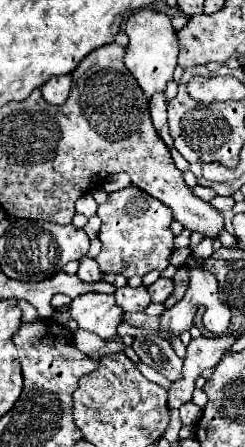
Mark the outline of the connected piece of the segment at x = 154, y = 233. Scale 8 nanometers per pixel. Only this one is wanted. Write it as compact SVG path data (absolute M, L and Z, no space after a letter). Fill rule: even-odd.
M135 185L119 189L109 195L109 199L99 205L97 215L103 225L99 231L99 239L103 243L101 253L95 257L103 273L121 273L125 277L147 275L157 269L163 271L169 265L169 255L173 251L173 233L171 209L159 201L155 201L145 191L139 191Z

